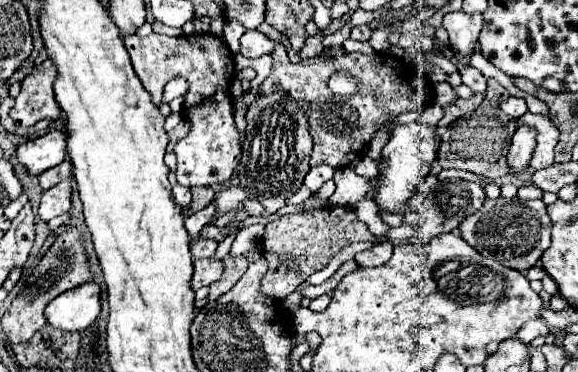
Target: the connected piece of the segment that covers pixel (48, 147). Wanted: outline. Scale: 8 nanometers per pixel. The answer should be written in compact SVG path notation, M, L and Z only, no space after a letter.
M50 130L48 134L18 146L16 158L30 176L38 176L44 170L66 160L64 138L66 138L66 130Z

